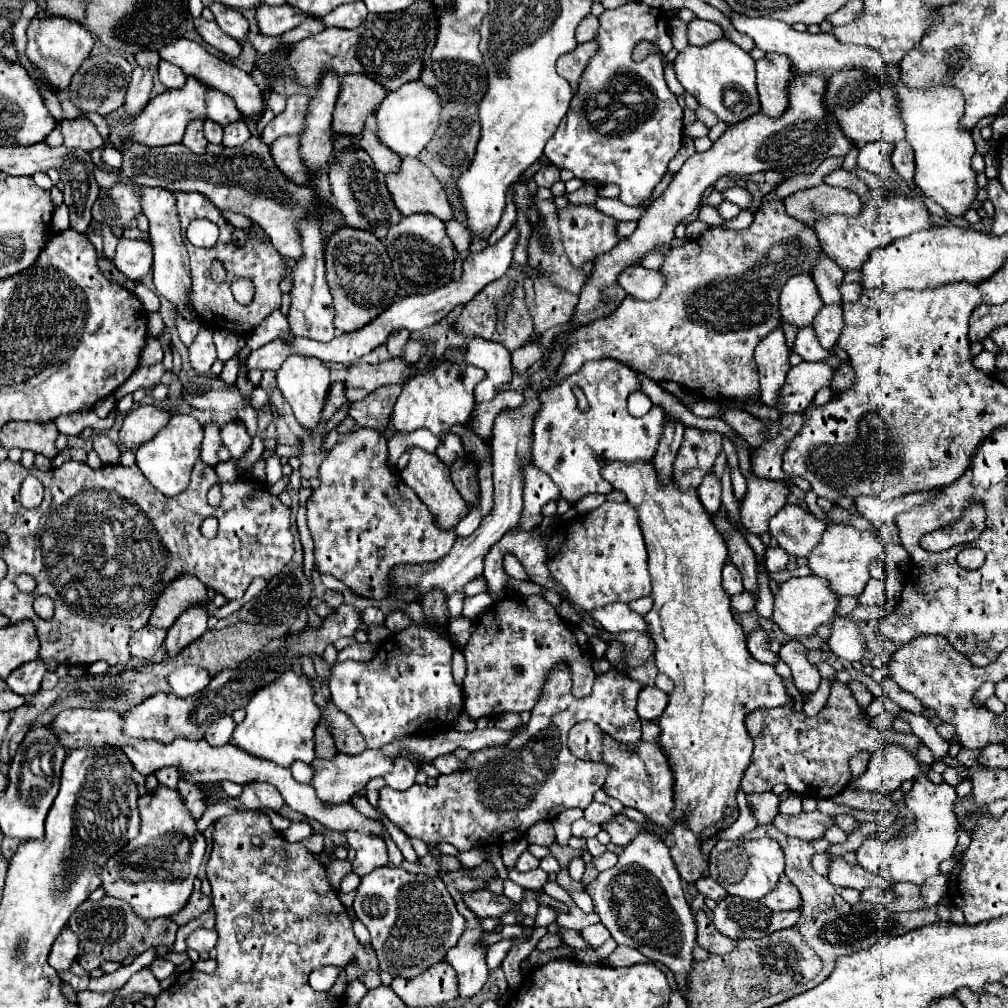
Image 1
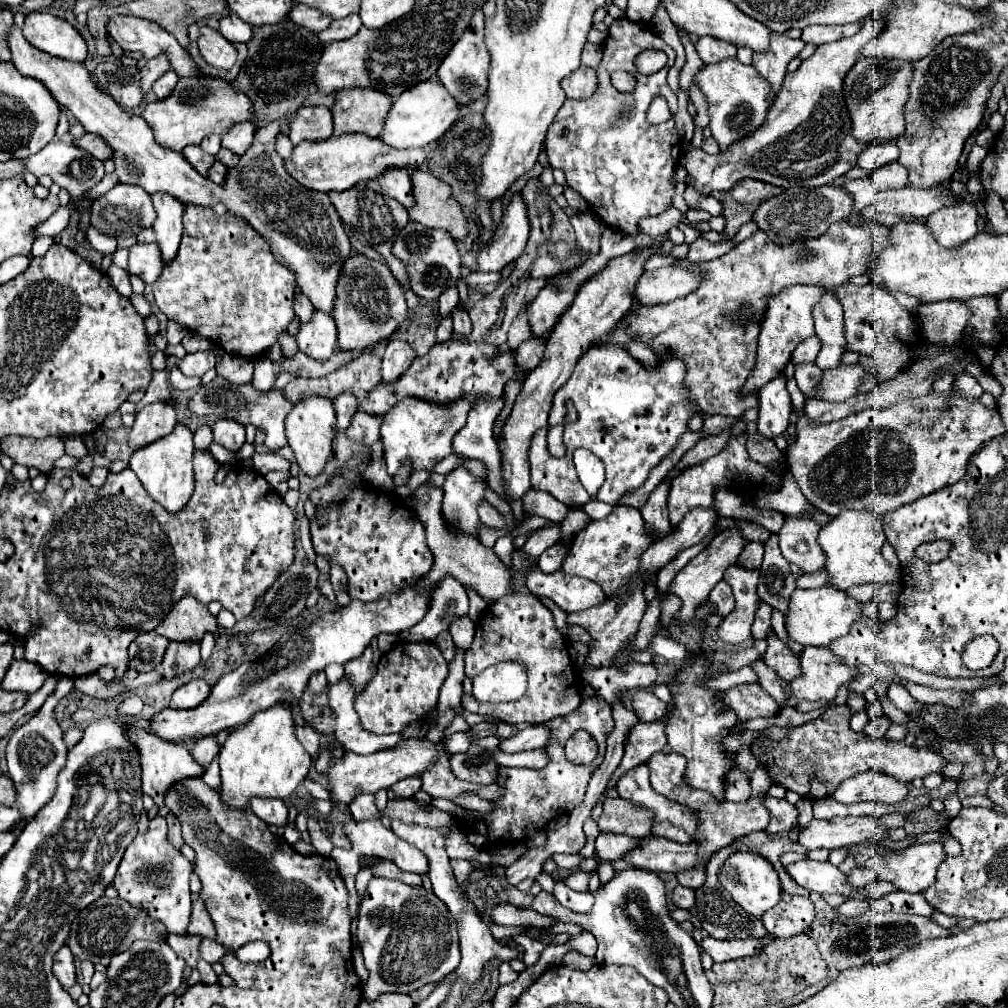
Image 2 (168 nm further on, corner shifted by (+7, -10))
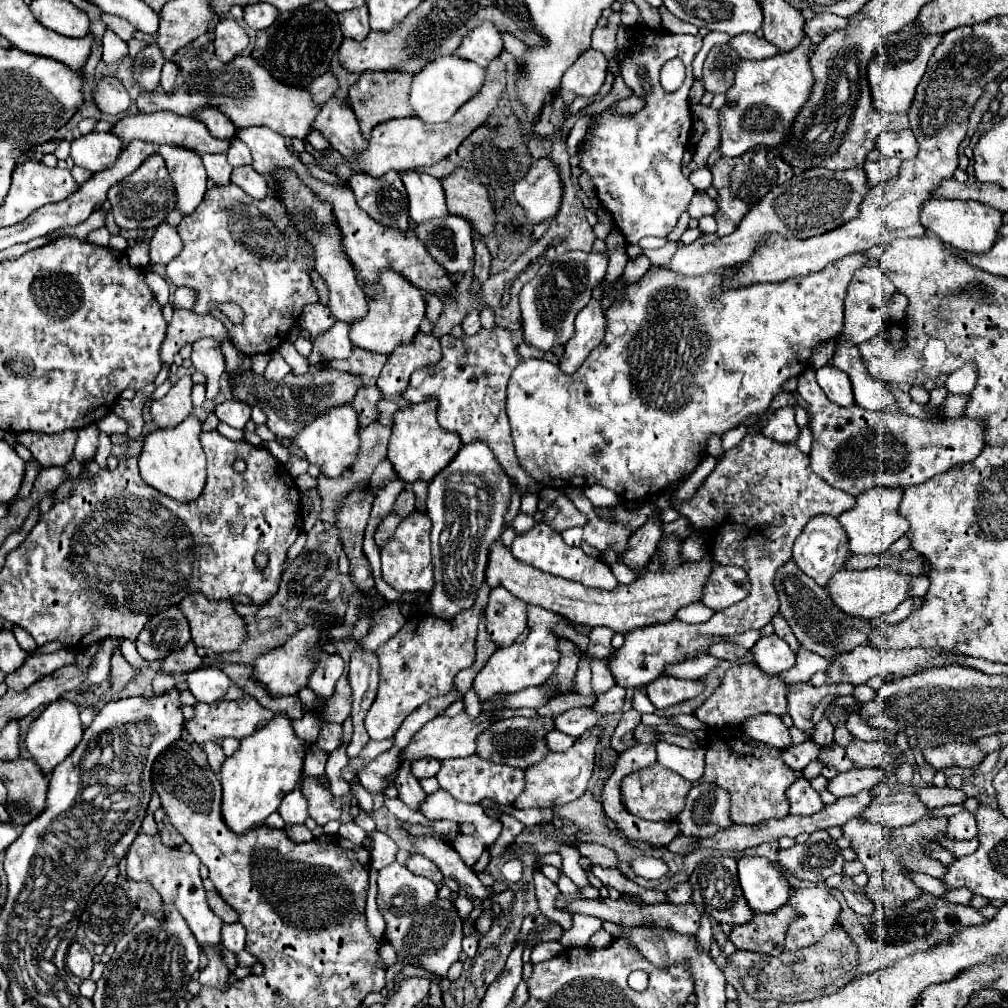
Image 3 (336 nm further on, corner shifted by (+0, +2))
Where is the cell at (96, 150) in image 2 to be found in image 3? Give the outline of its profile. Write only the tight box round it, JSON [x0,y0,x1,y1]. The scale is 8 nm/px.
[112,112,228,154]

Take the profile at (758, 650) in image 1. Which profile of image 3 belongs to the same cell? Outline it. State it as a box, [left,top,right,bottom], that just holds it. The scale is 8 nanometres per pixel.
[788,682,854,736]

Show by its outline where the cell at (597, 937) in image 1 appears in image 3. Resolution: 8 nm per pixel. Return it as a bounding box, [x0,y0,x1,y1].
[588,928,612,948]

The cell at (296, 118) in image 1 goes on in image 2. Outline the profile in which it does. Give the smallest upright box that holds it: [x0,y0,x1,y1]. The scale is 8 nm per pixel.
[289,106,333,146]

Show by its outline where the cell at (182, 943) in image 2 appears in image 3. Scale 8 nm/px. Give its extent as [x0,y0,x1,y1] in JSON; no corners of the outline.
[200,946,230,990]

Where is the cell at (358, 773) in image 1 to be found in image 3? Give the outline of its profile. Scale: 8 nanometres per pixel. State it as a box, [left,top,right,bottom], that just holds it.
[400,712,492,762]

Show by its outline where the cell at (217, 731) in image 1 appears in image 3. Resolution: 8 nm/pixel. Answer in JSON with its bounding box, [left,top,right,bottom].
[202,740,226,774]

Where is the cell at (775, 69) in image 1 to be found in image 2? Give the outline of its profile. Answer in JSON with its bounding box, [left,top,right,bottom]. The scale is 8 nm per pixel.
[753,32,805,92]

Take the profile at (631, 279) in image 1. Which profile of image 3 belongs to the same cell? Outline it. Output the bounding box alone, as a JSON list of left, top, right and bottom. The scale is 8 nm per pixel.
[668,168,870,276]

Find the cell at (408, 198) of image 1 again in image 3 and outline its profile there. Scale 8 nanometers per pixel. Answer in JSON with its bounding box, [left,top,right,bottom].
[440,168,496,236]

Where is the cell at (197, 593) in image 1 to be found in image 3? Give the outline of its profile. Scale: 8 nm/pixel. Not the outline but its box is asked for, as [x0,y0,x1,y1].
[178,592,244,654]

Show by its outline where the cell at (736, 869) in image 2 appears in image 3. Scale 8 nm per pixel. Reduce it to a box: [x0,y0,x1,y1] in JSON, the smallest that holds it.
[738,856,790,912]

